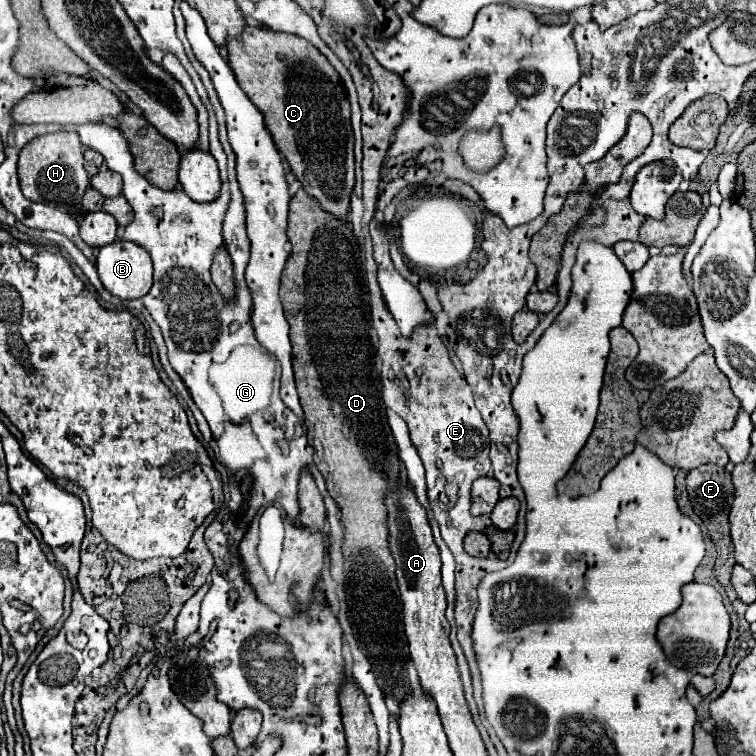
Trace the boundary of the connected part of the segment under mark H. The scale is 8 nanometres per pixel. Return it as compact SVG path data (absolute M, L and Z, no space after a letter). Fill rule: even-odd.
M54 132L28 142L18 160L18 178L22 194L32 202L42 202L68 212L76 220L86 214L82 194L88 188L88 174L82 166L82 144L76 132Z

